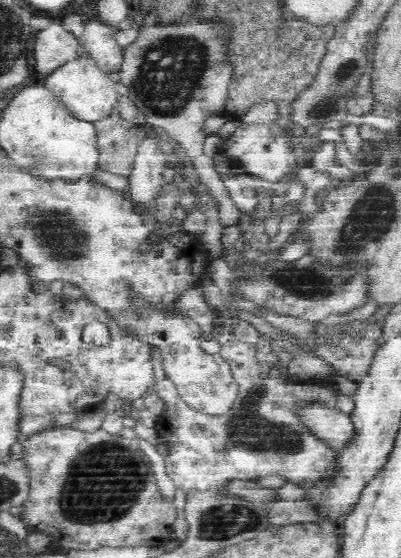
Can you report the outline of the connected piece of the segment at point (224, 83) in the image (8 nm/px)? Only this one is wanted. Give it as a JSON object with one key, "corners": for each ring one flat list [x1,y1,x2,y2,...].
{"corners":[[208,18,188,22,186,26,170,28,152,26,140,28,142,32,136,42,123,50,123,62,119,67,120,82,128,87,129,97,145,115,146,123,162,127,167,134,178,141,188,158,202,154,205,138,209,133,202,132,202,124,209,116,225,107,229,83,234,74,230,59,230,44,233,37,233,24,221,18]]}

